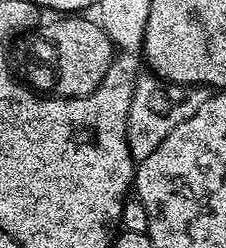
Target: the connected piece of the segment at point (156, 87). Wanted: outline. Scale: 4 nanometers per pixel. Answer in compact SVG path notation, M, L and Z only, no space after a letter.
M151 74L141 78L135 83L133 90L133 102L127 115L127 145L131 156L137 162L149 158L157 146L169 134L169 130L181 126L185 118L193 118L197 110L207 101L208 89L193 84L174 84L168 80L160 80L158 76Z

